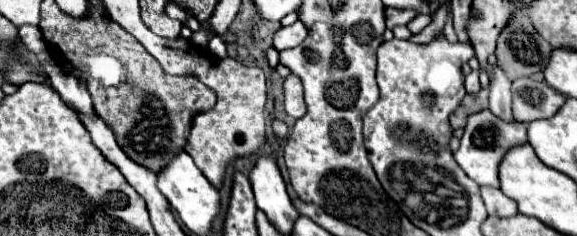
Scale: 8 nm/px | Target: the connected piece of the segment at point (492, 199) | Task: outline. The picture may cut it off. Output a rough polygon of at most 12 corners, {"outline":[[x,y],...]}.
{"outline":[[480,187],[488,215],[512,217],[516,203],[500,189]]}

